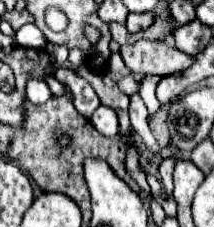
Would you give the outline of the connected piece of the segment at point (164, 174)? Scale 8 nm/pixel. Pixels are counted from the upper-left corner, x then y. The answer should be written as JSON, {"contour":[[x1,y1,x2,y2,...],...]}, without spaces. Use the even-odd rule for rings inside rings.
{"contour":[[167,157,161,161,159,165,159,177,161,177,161,185,167,193,167,197,173,197,173,179,171,179,171,173,173,173,173,167,175,167,175,159,173,157]]}

